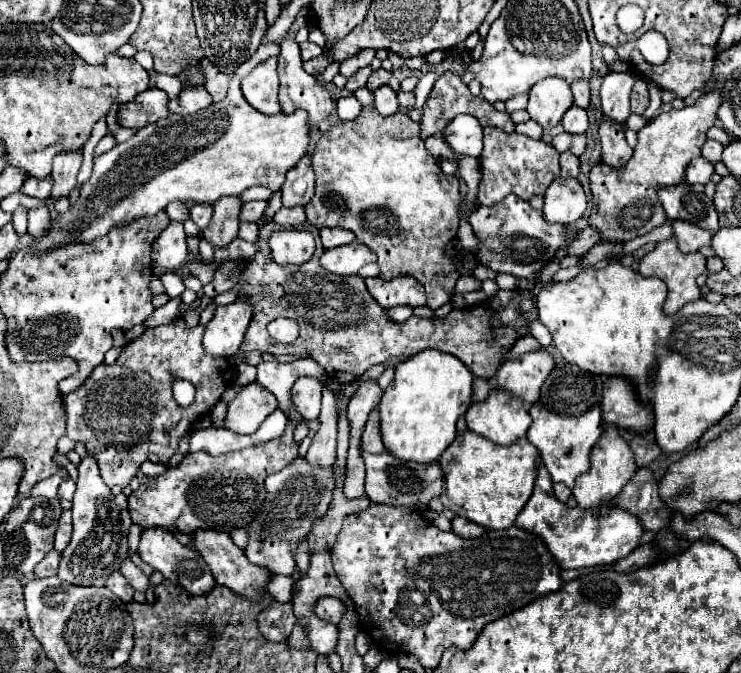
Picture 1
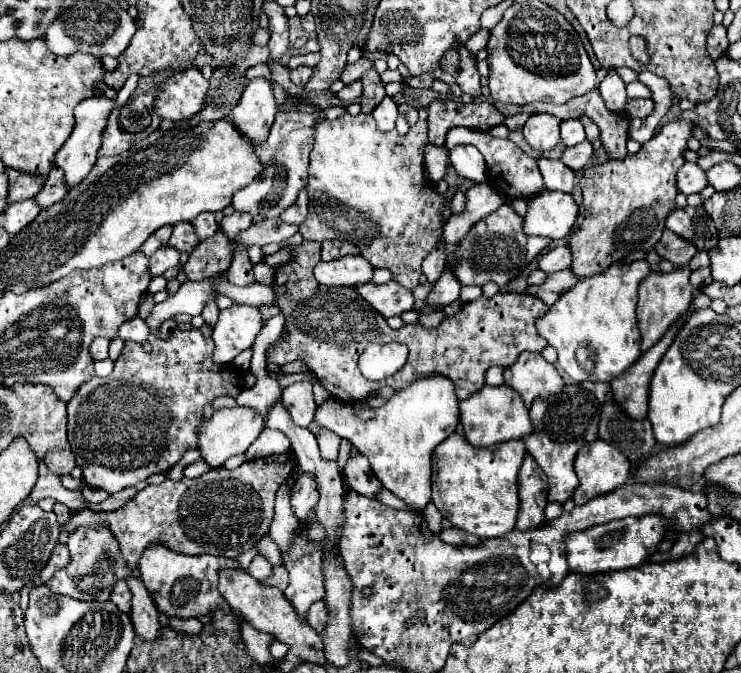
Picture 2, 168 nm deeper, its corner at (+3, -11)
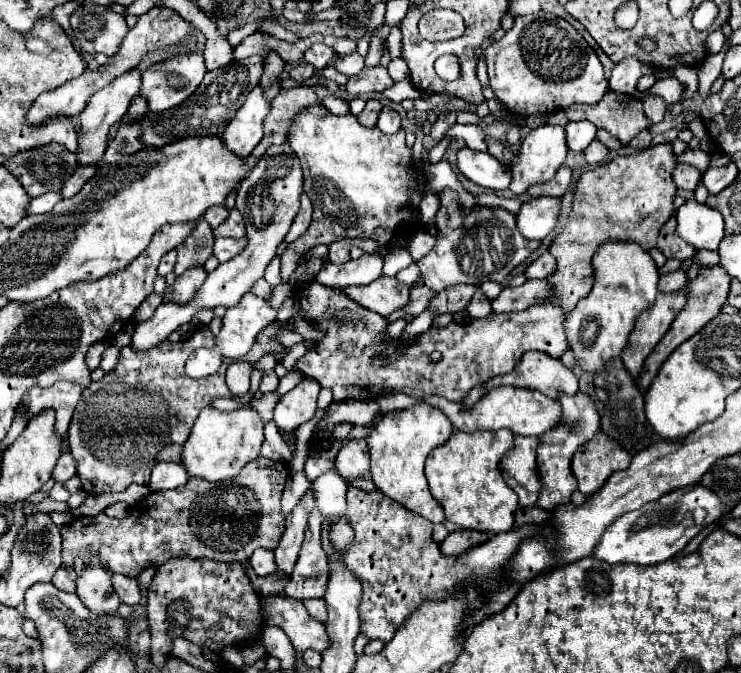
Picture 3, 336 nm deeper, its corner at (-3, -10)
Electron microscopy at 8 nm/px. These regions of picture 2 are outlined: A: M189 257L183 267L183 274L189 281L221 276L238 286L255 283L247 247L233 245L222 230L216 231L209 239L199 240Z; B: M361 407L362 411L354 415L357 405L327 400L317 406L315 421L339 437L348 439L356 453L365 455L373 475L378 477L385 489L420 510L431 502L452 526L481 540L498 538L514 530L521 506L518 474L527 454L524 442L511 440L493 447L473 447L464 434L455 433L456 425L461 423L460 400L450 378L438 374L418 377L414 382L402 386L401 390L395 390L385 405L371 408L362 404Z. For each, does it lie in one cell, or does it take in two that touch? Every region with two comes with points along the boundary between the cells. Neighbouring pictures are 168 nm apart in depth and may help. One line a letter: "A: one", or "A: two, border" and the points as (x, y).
A: two, border (234, 245), (231, 253), (231, 263), (223, 274), (224, 276)
B: two, border (454, 433), (452, 432), (442, 440), (432, 451), (431, 501)

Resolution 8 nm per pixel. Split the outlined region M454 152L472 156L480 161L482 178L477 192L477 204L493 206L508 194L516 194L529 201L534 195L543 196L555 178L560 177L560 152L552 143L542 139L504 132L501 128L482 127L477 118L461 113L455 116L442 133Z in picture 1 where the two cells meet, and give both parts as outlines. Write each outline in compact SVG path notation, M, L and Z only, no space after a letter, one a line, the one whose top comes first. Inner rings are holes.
M464 113L455 116L442 134L454 152L481 157L484 147L483 127L474 116Z
M483 127L484 147L479 157L482 178L477 192L477 204L493 206L503 200L508 194L516 194L522 200L529 201L534 195L543 196L555 178L560 177L560 152L555 150L552 143L548 144L542 139L534 139L530 136L519 134L517 131L504 132L501 128Z

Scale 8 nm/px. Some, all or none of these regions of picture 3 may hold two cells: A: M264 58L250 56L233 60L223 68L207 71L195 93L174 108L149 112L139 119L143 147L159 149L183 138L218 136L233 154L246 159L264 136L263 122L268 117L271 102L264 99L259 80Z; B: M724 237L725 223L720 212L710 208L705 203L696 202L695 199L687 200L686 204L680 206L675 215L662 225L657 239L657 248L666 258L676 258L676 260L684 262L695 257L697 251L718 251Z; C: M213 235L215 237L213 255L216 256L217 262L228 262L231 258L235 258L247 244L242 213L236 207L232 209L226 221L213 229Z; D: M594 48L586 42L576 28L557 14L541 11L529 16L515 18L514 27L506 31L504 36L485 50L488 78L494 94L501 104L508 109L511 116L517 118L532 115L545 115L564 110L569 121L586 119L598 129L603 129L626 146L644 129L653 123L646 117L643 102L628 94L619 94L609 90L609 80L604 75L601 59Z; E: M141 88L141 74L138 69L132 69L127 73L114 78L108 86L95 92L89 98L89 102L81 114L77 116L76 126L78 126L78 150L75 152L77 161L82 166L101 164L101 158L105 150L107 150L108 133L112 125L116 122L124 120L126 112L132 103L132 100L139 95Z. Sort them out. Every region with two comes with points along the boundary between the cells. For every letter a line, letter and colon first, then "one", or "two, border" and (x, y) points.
A: two, border (258, 86), (256, 85), (247, 94), (241, 106), (224, 127), (221, 136)
B: two, border (675, 215), (676, 225), (674, 231), (696, 251)
C: two, border (244, 237), (222, 236), (215, 239)
D: two, border (609, 90), (595, 103), (573, 104), (564, 110)
E: one

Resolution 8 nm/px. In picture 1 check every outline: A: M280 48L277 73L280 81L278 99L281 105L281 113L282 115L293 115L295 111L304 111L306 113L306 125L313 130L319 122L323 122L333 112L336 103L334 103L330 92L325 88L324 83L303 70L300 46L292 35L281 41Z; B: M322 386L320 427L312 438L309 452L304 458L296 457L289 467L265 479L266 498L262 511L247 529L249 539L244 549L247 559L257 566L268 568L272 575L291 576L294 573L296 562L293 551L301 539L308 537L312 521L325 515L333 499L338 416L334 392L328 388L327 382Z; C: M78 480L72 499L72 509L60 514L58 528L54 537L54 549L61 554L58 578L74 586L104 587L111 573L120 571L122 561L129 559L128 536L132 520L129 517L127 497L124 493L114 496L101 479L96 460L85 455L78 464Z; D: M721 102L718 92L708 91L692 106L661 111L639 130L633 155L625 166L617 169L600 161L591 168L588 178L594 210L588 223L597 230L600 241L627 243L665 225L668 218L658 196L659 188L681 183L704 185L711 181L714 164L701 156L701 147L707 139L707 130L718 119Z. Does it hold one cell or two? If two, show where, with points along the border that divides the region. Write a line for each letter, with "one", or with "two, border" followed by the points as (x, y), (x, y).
A: one
B: two, border (302, 458), (311, 466), (317, 466), (320, 469), (333, 467)
C: two, border (70, 510), (71, 537), (60, 553)
D: two, border (700, 156), (696, 157), (686, 167), (686, 182)

